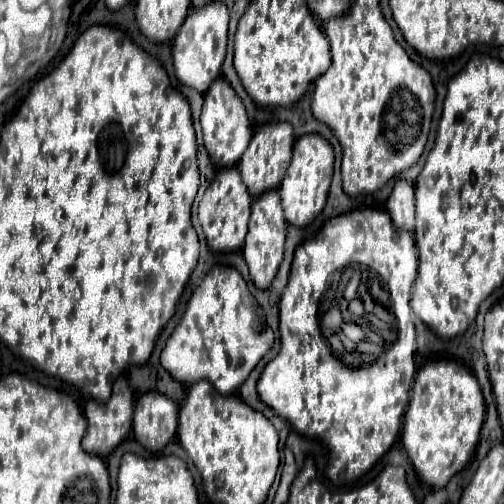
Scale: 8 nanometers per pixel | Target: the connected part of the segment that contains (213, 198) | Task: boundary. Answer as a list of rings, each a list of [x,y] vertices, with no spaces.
[[[237,167],[221,169],[211,185],[207,187],[201,203],[199,203],[199,221],[203,233],[207,237],[207,245],[211,251],[235,251],[243,245],[247,233],[247,221],[251,213],[251,195],[241,181]]]

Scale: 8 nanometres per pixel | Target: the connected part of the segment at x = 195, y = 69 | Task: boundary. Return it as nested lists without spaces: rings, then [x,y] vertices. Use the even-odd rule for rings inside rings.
[[[213,1],[201,9],[191,9],[191,15],[187,15],[183,27],[179,29],[179,35],[173,39],[175,75],[183,85],[205,93],[207,87],[221,75],[221,65],[227,51],[227,23],[229,11],[225,3]]]

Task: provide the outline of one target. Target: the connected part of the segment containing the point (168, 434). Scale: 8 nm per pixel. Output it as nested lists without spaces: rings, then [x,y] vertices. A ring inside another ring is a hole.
[[[143,393],[135,403],[133,433],[143,447],[163,449],[177,433],[177,405],[163,393]]]

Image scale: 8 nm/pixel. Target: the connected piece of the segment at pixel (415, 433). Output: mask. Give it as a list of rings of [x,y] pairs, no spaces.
[[[433,361],[421,367],[411,387],[403,423],[403,447],[419,477],[431,487],[445,487],[471,459],[485,419],[485,403],[475,375],[457,361]]]

